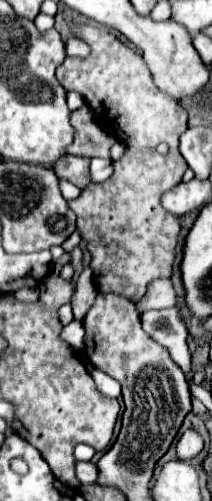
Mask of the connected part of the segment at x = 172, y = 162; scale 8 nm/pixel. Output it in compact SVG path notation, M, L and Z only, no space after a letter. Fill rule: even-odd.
M71 24L71 32L89 44L91 54L87 58L65 58L55 76L65 90L79 92L91 110L81 106L71 112L75 138L67 146L67 152L73 156L109 158L109 148L115 144L115 138L125 144L125 154L113 162L115 172L111 178L87 186L79 198L69 202L69 208L77 216L77 230L91 254L93 284L99 292L113 292L137 302L139 312L175 306L175 290L167 276L171 274L175 258L179 218L163 210L161 196L177 186L187 170L177 150L183 122L171 122L171 98L157 94L141 54L101 26ZM159 144L169 146L167 154L155 150Z

